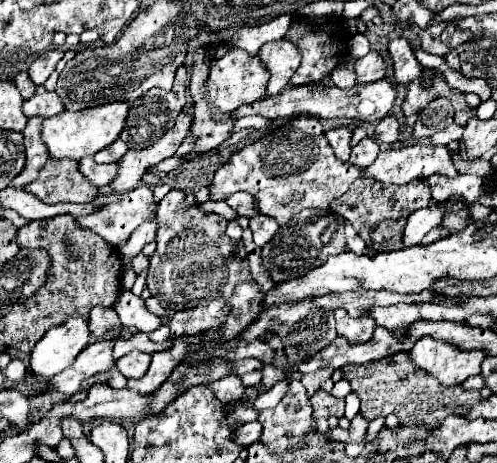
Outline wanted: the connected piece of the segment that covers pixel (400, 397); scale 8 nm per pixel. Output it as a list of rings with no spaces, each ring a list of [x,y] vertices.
[[[409,352],[396,353],[386,359],[367,365],[348,363],[342,367],[342,377],[350,381],[352,391],[360,397],[360,415],[368,421],[394,413],[402,425],[420,425],[426,429],[438,427],[438,423],[454,413],[454,407],[474,407],[480,391],[468,391],[462,385],[442,387],[434,375],[414,367]]]

